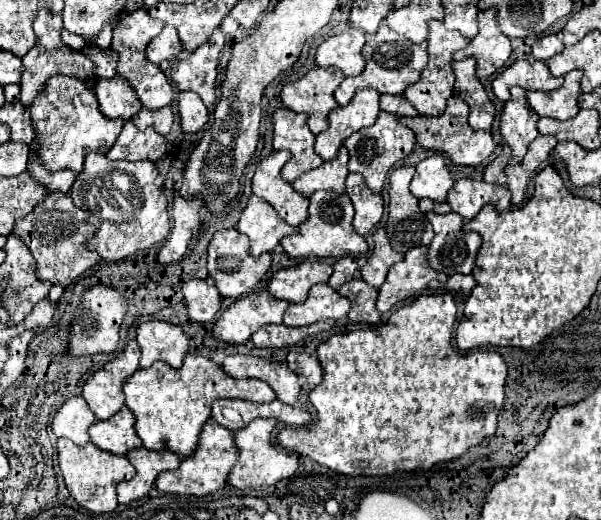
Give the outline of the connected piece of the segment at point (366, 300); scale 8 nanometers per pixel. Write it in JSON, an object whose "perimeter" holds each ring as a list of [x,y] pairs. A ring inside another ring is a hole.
{"perimeter":[[[353,279],[345,283],[339,293],[343,297],[349,297],[351,301],[351,313],[349,319],[355,323],[369,323],[375,325],[381,321],[381,313],[375,309],[377,301],[377,289],[367,285],[363,279]]]}

